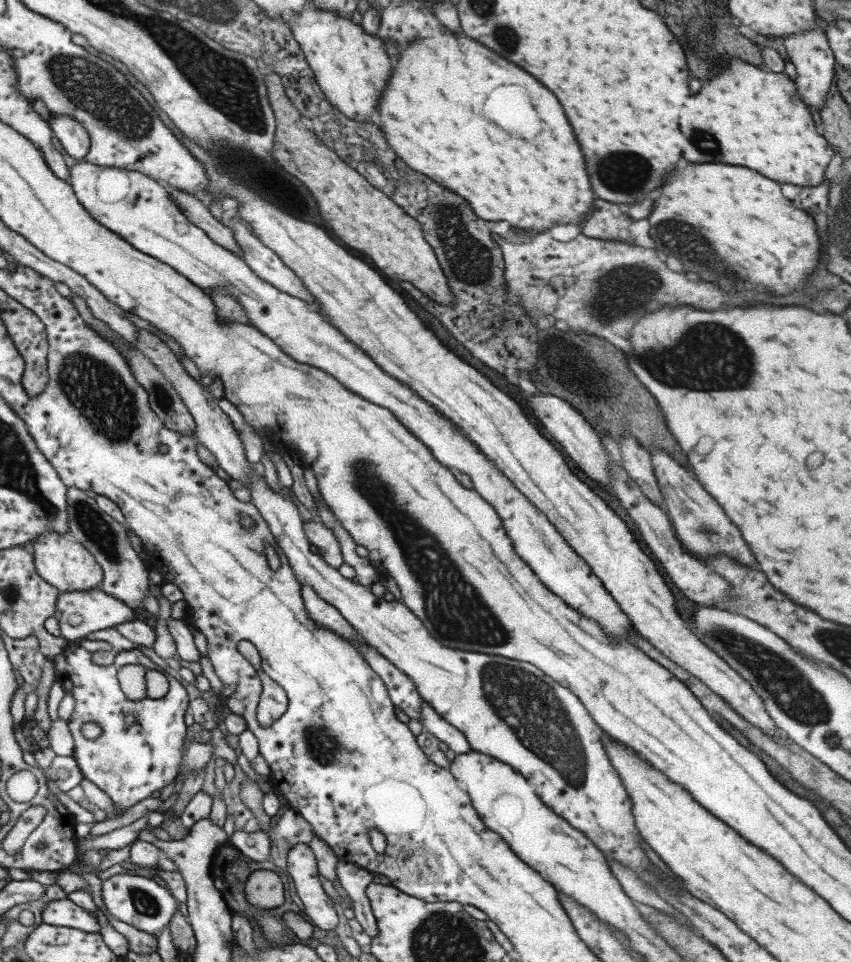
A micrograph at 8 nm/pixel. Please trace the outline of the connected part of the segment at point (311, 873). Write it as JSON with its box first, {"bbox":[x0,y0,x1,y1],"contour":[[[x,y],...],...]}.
{"bbox":[287,844,337,930],"contour":[[[295,844],[287,852],[287,876],[291,878],[297,898],[303,906],[303,918],[321,930],[335,930],[337,916],[333,900],[321,890],[317,860],[307,844]]]}

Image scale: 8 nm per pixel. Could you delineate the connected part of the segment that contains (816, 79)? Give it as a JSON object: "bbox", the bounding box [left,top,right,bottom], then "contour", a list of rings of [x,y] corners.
{"bbox":[783,28,835,112],"contour":[[[817,28],[817,30],[805,30],[805,32],[797,32],[793,36],[787,36],[787,38],[783,38],[783,42],[785,42],[783,46],[787,50],[787,56],[797,72],[795,86],[797,86],[799,98],[803,100],[805,106],[813,106],[817,112],[821,112],[827,92],[831,88],[833,76],[835,76],[835,72],[833,72],[835,56],[833,56],[833,50],[829,48],[827,36],[823,34],[821,28]]]}

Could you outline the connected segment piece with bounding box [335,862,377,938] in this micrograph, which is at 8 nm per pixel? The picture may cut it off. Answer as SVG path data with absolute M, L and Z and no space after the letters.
M337 862L335 872L337 872L337 882L353 900L353 910L349 916L353 916L361 924L361 928L371 938L375 938L377 936L377 922L375 922L373 910L369 906L369 898L365 894L367 886L373 880L373 874L365 868L359 868L357 864L343 864L343 862Z

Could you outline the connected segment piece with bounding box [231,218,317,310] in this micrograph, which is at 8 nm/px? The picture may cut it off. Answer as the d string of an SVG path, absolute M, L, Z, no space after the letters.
M233 218L233 238L237 242L237 248L243 254L243 262L265 282L269 282L275 290L281 294L289 294L301 302L307 302L309 308L317 310L317 300L305 292L305 284L287 268L281 264L281 260L273 254L273 250L265 248L253 234L251 230L237 218Z

